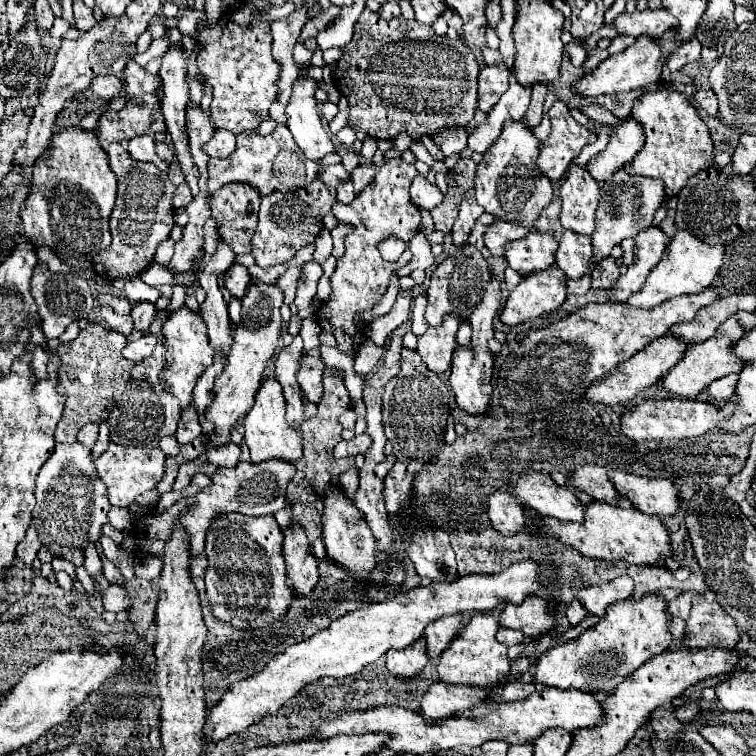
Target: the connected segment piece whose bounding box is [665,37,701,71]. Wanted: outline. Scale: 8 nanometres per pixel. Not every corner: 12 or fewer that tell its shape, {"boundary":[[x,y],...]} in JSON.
{"boundary":[[695,37],[667,57],[669,71],[681,69],[685,63],[697,61],[701,43]]}

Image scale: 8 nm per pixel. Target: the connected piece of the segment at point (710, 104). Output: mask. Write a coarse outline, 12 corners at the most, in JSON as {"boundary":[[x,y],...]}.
{"boundary":[[695,91],[693,101],[715,117],[717,97],[713,91]]}

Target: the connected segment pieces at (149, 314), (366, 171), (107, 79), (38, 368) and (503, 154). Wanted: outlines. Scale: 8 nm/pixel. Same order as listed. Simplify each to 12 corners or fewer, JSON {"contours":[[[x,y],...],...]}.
{"contours":[[[141,301],[131,319],[137,331],[147,331],[155,319],[155,305]],[[359,165],[353,173],[353,185],[359,193],[363,185],[375,179],[375,167]],[[95,75],[89,91],[109,101],[121,91],[115,75]],[[37,345],[31,361],[33,377],[47,377],[49,355]],[[505,123],[477,167],[477,203],[533,229],[553,199],[539,141]]]}

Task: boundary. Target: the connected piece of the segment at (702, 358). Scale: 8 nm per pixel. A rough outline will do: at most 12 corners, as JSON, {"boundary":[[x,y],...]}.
{"boundary":[[733,315],[713,339],[693,343],[663,385],[695,399],[709,383],[741,373],[733,345],[745,335]]}

